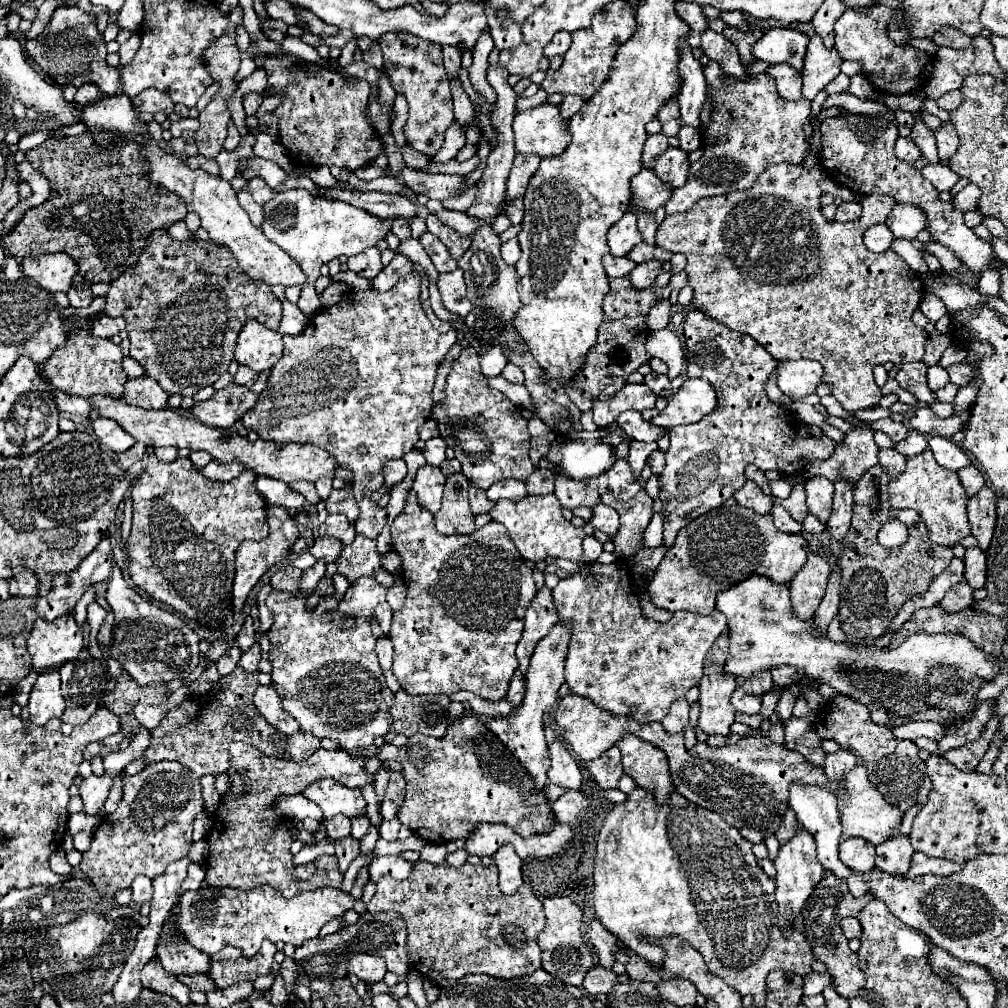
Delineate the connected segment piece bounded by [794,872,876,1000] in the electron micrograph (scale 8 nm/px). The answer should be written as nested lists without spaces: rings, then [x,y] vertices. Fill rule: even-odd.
[[[826,872],[824,878],[816,884],[810,898],[806,900],[804,910],[796,916],[796,922],[794,922],[796,930],[804,932],[804,936],[810,940],[810,946],[814,950],[816,960],[820,960],[828,966],[828,972],[834,978],[836,992],[844,998],[856,998],[856,996],[864,994],[866,998],[876,1000],[874,994],[868,994],[868,992],[862,990],[864,988],[864,972],[858,966],[858,956],[848,948],[848,940],[840,930],[840,920],[846,918],[846,916],[858,916],[858,912],[862,910],[862,906],[868,900],[872,900],[872,894],[866,894],[864,898],[856,900],[856,898],[850,896],[850,892],[846,888],[846,882],[836,880],[836,876]]]

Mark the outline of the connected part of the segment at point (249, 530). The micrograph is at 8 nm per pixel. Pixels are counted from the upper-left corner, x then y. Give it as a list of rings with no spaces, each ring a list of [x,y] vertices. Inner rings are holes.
[[[146,448],[146,454],[146,468],[132,486],[132,530],[126,540],[130,576],[138,588],[182,612],[186,618],[198,620],[208,628],[226,630],[234,622],[230,600],[234,552],[242,540],[262,540],[268,536],[268,524],[264,524],[266,500],[256,488],[256,474],[244,470],[234,480],[218,482],[206,478],[188,458],[176,458],[166,464],[156,458],[152,448]]]

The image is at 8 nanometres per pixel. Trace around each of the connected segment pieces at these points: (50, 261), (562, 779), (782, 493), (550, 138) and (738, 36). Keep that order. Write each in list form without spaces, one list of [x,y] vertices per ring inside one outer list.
[[[44,254],[40,258],[22,258],[22,270],[26,276],[36,280],[48,292],[68,292],[72,278],[78,272],[76,262],[66,254]]]
[[[546,728],[546,740],[548,740],[548,752],[550,752],[550,770],[548,770],[548,780],[552,784],[558,784],[562,788],[574,788],[580,790],[583,776],[578,770],[578,762],[572,758],[564,742],[552,732],[552,728]]]
[[[780,476],[778,480],[772,480],[770,482],[770,488],[772,488],[772,494],[778,496],[778,498],[788,498],[790,496],[790,490],[792,490],[792,482],[786,480],[784,476]]]
[[[552,104],[516,112],[512,128],[518,154],[552,158],[564,152],[564,144],[568,144],[568,124],[560,118],[558,106]]]
[[[748,24],[748,30],[740,30],[740,28],[734,28],[734,26],[726,26],[724,30],[722,30],[722,34],[738,48],[738,54],[740,54],[740,60],[742,60],[742,64],[744,66],[754,66],[758,60],[754,58],[754,54],[752,54],[752,48],[754,48],[754,44],[764,36],[764,32],[762,32],[762,28],[758,28],[756,24]]]

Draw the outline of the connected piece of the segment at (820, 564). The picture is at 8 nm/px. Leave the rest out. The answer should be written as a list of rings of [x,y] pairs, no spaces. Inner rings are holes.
[[[808,552],[806,564],[788,584],[792,608],[794,608],[796,616],[800,616],[800,618],[814,616],[814,612],[824,596],[828,574],[830,574],[830,564],[822,556]]]

